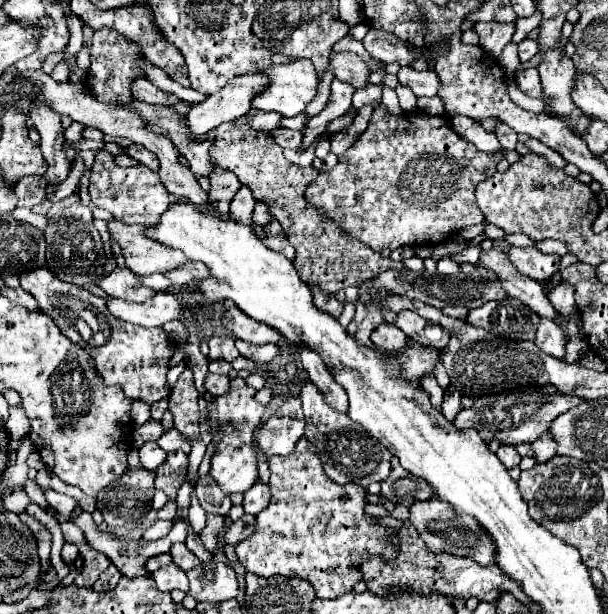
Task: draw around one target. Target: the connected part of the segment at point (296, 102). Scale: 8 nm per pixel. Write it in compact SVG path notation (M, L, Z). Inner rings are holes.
M300 60L300 62L266 68L264 76L268 78L268 86L264 88L264 92L260 92L260 96L256 96L256 100L252 100L252 108L260 110L260 112L278 112L278 114L290 118L290 116L300 114L306 108L306 104L316 96L318 74L310 60Z

